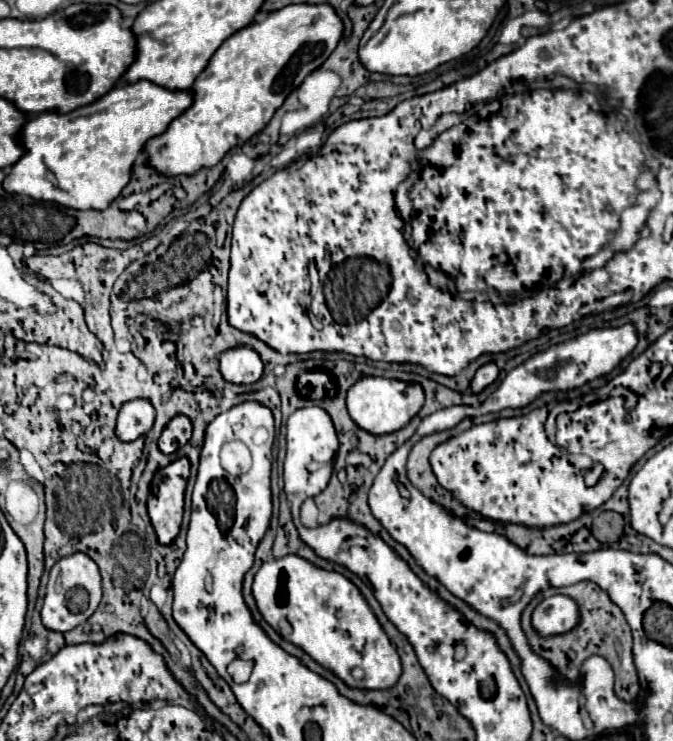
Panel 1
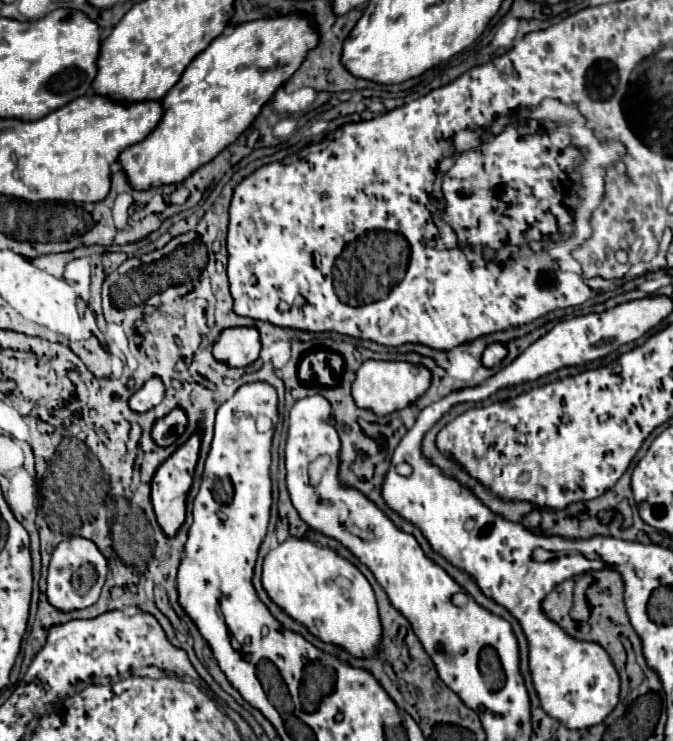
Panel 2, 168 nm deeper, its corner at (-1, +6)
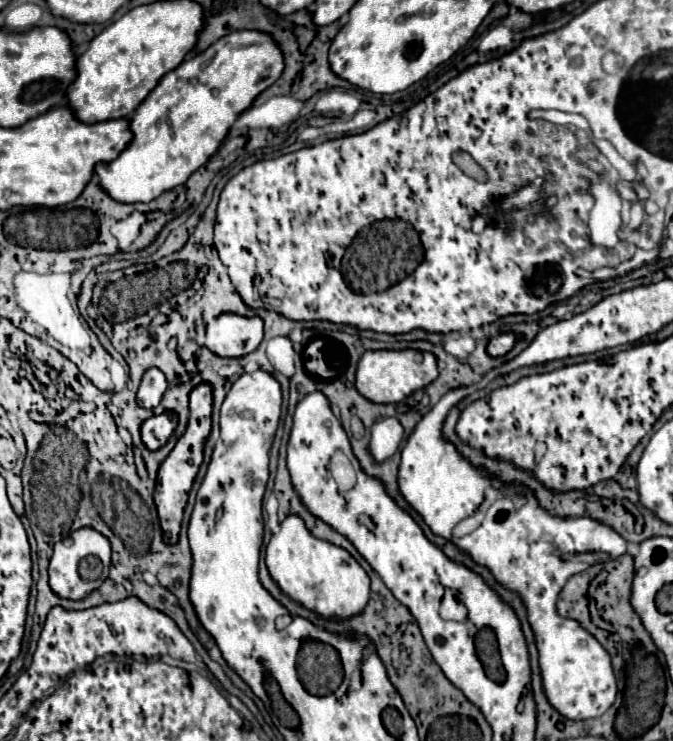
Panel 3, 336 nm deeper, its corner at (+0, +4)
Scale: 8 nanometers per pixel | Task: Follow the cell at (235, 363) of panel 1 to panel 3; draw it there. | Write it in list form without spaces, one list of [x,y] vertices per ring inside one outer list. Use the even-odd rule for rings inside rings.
[[[223,313],[207,325],[207,349],[219,357],[245,357],[253,353],[263,339],[263,321],[259,317],[241,317]]]

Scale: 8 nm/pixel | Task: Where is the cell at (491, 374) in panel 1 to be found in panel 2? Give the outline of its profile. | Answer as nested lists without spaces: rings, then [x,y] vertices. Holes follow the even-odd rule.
[[[492,343],[486,347],[484,355],[482,355],[482,365],[484,367],[494,367],[496,363],[500,363],[506,357],[506,347],[502,343]]]

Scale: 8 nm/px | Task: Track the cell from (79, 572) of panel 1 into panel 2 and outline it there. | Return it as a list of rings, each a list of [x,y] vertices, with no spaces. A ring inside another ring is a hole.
[[[70,537],[62,541],[50,559],[48,567],[48,601],[58,607],[60,611],[74,611],[90,607],[98,601],[100,589],[106,581],[106,557],[100,553],[100,549],[84,537]]]

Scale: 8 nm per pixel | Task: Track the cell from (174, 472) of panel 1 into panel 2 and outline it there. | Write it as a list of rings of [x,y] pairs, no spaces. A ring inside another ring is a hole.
[[[200,431],[192,433],[188,437],[188,441],[184,445],[180,445],[154,473],[152,479],[152,503],[154,503],[154,511],[156,511],[156,519],[162,527],[162,531],[168,537],[174,537],[176,531],[180,529],[180,525],[184,523],[184,515],[186,515],[186,497],[188,497],[188,489],[192,485],[192,475],[198,463],[198,453],[200,453]]]

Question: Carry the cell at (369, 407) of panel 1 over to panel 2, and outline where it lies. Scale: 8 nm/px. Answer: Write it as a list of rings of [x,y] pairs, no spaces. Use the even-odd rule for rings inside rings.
[[[364,361],[356,371],[352,383],[352,397],[356,405],[372,409],[376,415],[388,415],[396,409],[404,409],[424,395],[430,387],[430,371],[424,365],[412,365],[408,361]]]

